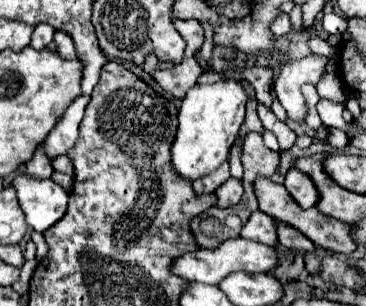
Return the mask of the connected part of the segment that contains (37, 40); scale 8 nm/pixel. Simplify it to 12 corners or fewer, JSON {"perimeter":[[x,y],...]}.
{"perimeter":[[37,24],[31,46],[47,48],[53,42],[53,26]]}

